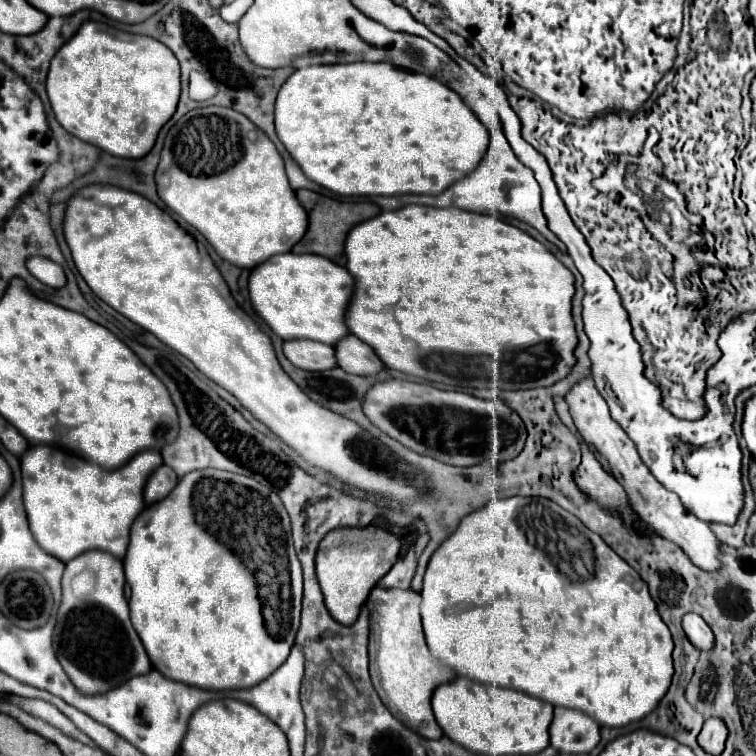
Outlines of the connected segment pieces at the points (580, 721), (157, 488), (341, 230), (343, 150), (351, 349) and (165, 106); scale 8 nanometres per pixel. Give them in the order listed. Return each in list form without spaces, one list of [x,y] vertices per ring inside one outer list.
[[[554,709],[550,725],[550,745],[558,753],[582,755],[590,753],[600,741],[600,725],[586,713],[576,709]]]
[[[162,465],[160,469],[156,469],[150,475],[150,479],[146,483],[146,489],[144,489],[146,505],[152,505],[154,501],[162,501],[164,497],[168,497],[168,493],[176,487],[176,481],[178,481],[178,477],[170,467]]]
[[[298,189],[296,191],[296,197],[298,201],[304,205],[304,209],[308,211],[308,217],[310,217],[310,225],[308,225],[308,231],[306,235],[302,237],[300,243],[294,245],[294,253],[318,253],[338,265],[346,265],[346,255],[344,255],[344,241],[346,241],[346,235],[348,231],[366,221],[366,219],[372,219],[374,215],[378,215],[382,209],[374,203],[368,203],[368,201],[362,201],[362,203],[342,203],[342,201],[336,201],[336,199],[330,199],[330,197],[324,197],[324,195],[318,195],[314,191],[308,191],[308,189]]]
[[[346,63],[346,65],[314,65],[314,67],[304,67],[296,69],[288,81],[282,85],[278,91],[276,99],[276,133],[278,139],[284,143],[286,151],[292,155],[292,159],[302,167],[308,179],[314,183],[330,189],[336,195],[358,195],[358,197],[370,197],[370,195],[406,195],[406,193],[416,193],[416,195],[436,195],[448,189],[448,185],[454,185],[460,181],[460,177],[466,177],[480,165],[484,159],[484,153],[488,151],[488,131],[480,121],[474,117],[474,113],[462,103],[462,99],[442,85],[440,81],[420,75],[420,73],[408,73],[404,69],[396,69],[394,65],[388,63]]]
[[[354,335],[344,337],[344,341],[340,341],[334,349],[338,365],[346,373],[366,377],[366,375],[378,375],[384,369],[384,363],[376,357],[374,349]]]
[[[86,21],[78,33],[54,55],[48,73],[48,97],[56,121],[74,137],[124,159],[140,159],[154,147],[164,123],[174,115],[180,97],[180,65],[160,41],[124,33],[106,23]]]

